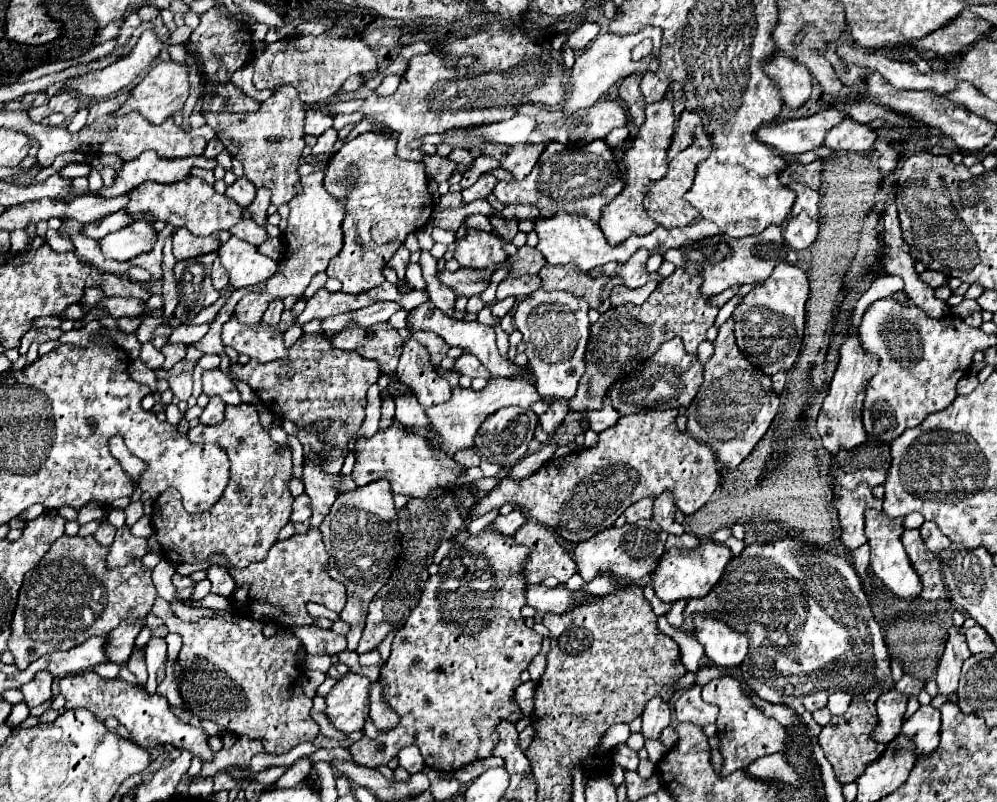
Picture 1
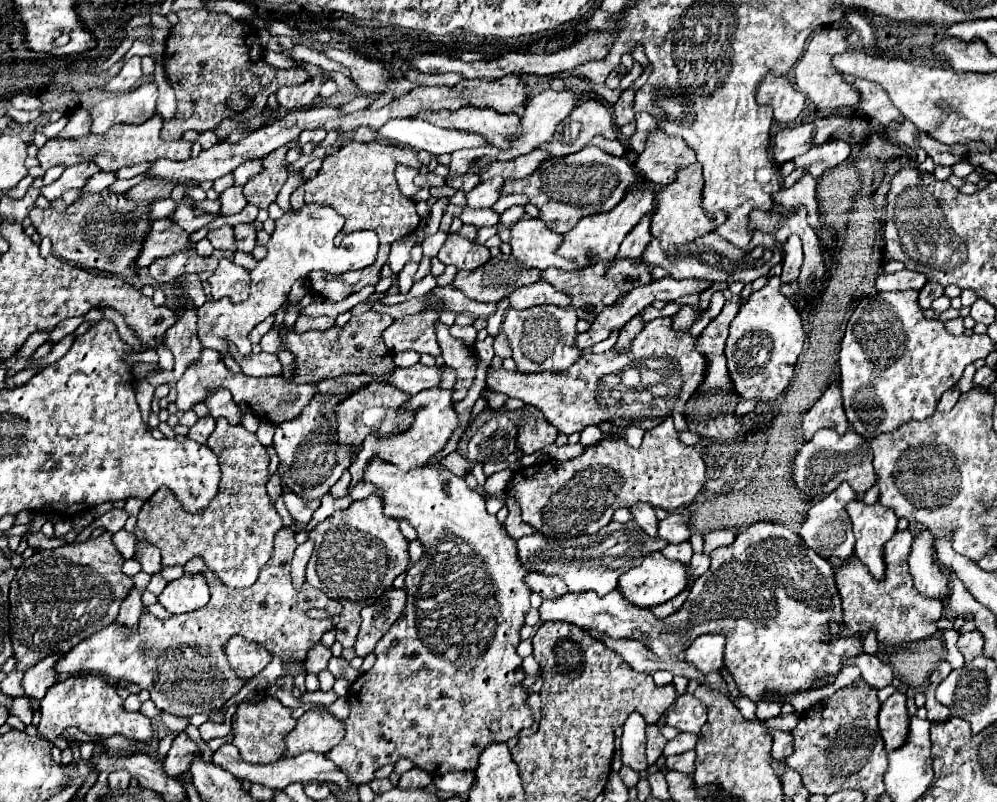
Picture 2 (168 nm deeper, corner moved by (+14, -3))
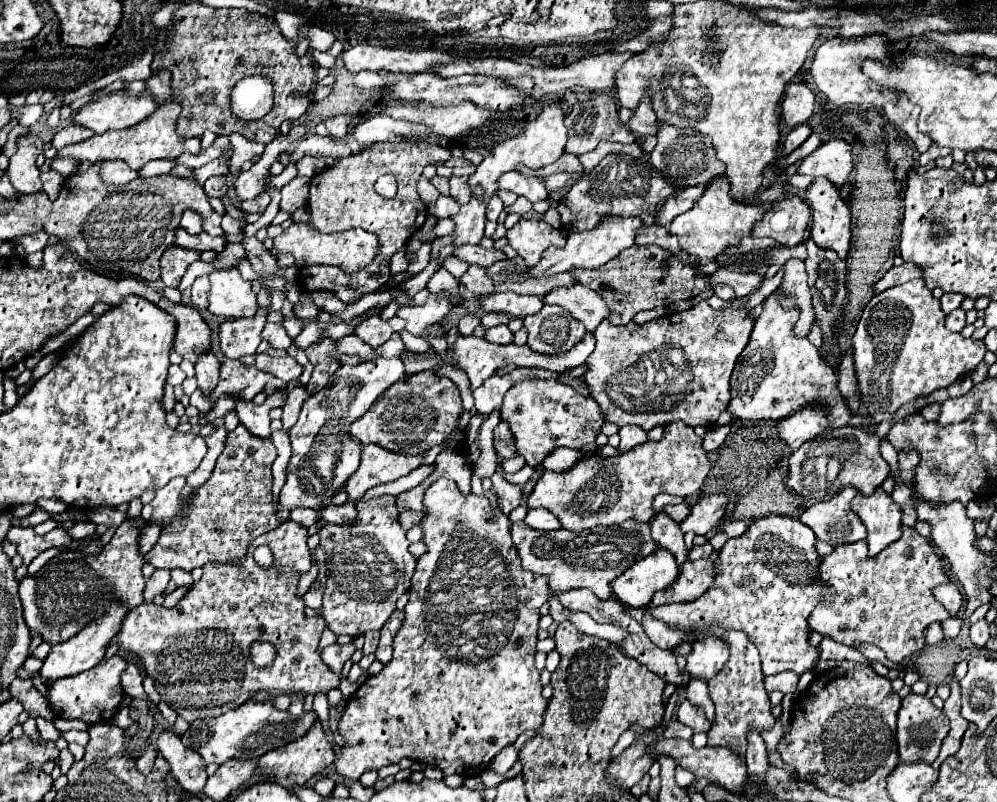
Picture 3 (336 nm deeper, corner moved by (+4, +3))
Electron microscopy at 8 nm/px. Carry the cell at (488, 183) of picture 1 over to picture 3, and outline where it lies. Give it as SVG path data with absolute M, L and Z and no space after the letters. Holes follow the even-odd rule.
M508 172L500 176L500 188L502 190L512 190L518 196L528 198L530 202L538 202L538 200L548 200L550 192L546 190L544 182L536 176L524 176L522 172Z

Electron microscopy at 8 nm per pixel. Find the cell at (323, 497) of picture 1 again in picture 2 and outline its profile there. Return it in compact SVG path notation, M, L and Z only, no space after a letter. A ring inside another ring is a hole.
M308 538L304 544L300 544L296 548L296 554L292 558L292 580L294 580L294 584L298 584L298 588L304 584L304 570L306 570L312 550L314 550L314 540Z

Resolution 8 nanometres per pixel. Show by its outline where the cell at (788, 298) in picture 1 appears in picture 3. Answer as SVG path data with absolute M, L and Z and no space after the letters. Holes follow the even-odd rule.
M778 294L768 296L764 302L762 314L756 318L752 338L750 338L748 346L744 348L744 354L740 354L740 362L736 362L734 372L732 372L732 380L730 380L730 396L732 398L728 404L728 412L732 414L732 418L734 420L782 420L782 418L796 414L798 410L802 410L806 406L820 406L826 410L830 428L856 426L856 428L864 428L866 432L874 434L876 432L874 418L868 416L864 422L864 418L860 414L852 414L852 410L848 408L846 400L842 398L842 394L838 390L838 376L826 362L822 362L820 352L812 346L812 342L808 338L796 338L796 334L792 330L794 324L796 324L796 310L784 310L780 306Z

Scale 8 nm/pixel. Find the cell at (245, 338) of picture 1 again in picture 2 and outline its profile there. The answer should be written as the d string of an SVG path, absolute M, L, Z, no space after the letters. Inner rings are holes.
M234 344L228 346L232 358L240 364L242 372L248 376L272 376L272 374L280 374L282 372L282 364L276 358L276 354L268 354L268 352L260 352L260 354L248 354L248 356L240 356L234 348Z

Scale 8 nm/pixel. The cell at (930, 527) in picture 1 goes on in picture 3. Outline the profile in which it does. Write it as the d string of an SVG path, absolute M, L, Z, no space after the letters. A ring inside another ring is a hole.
M954 582L938 586L936 588L936 600L950 612L950 618L958 618L958 610L962 606L962 594Z

